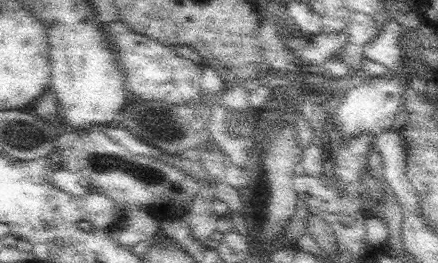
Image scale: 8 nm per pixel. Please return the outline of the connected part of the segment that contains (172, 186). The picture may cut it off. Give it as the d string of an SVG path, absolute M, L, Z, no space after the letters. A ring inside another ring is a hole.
M95 125L90 131L73 131L63 129L54 140L55 151L61 153L63 164L53 172L53 185L73 196L87 196L95 191L110 196L115 206L120 206L123 211L130 206L139 206L143 211L157 217L159 220L172 217L183 217L191 211L195 195L198 194L200 182L181 171L179 167L161 163L153 158L143 157L129 153L125 147L113 140L101 125Z

